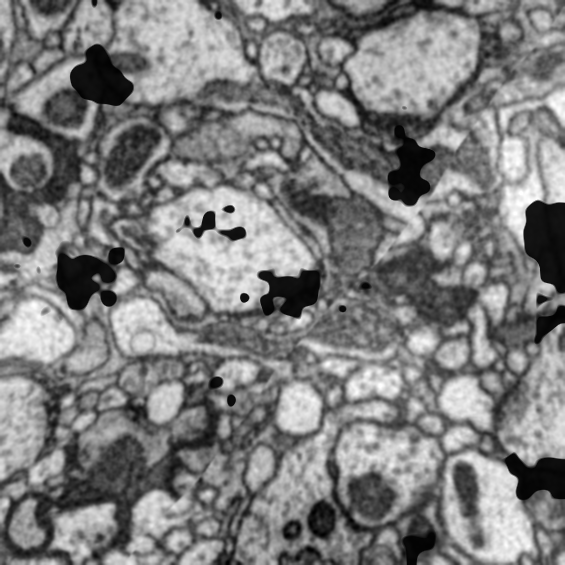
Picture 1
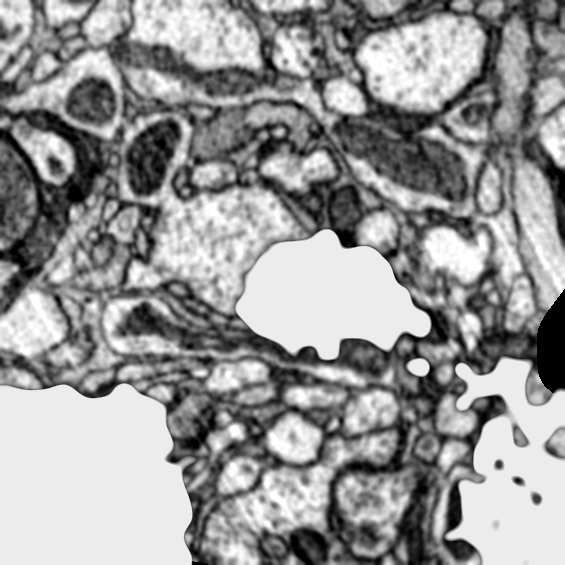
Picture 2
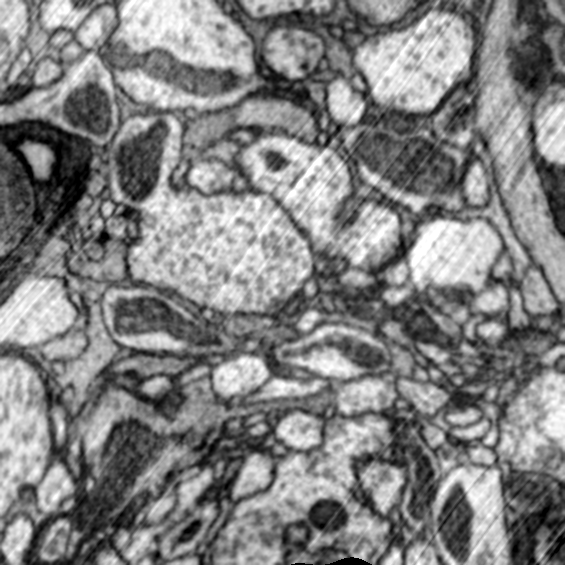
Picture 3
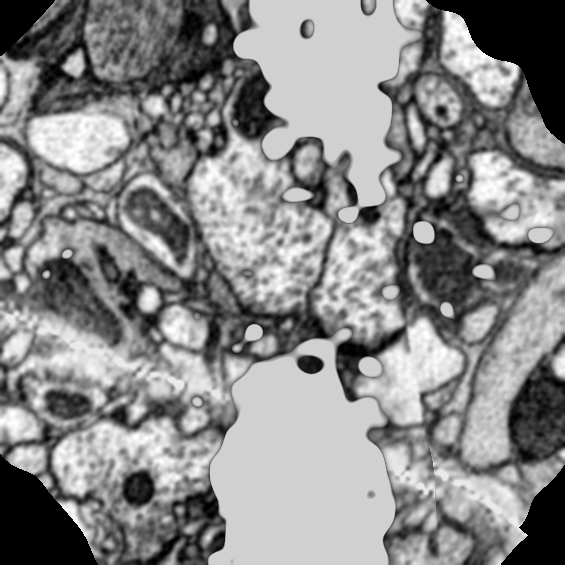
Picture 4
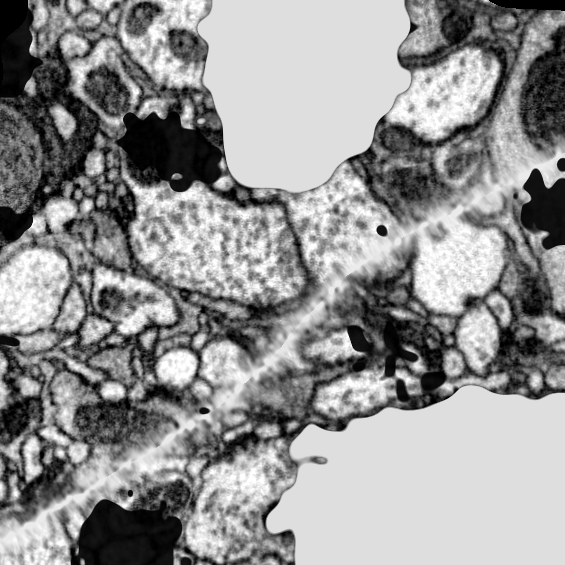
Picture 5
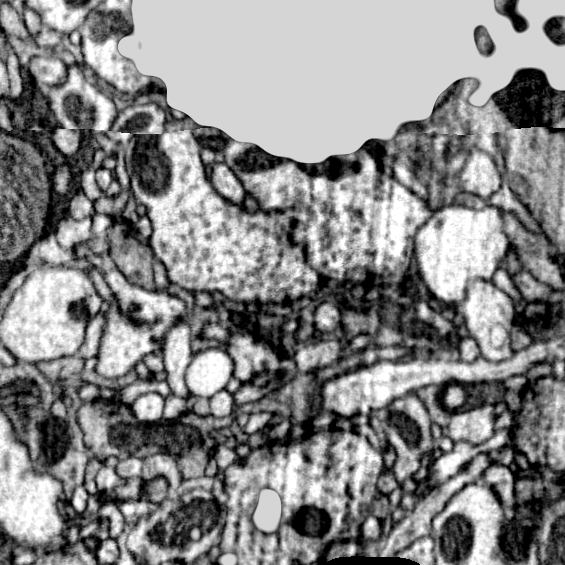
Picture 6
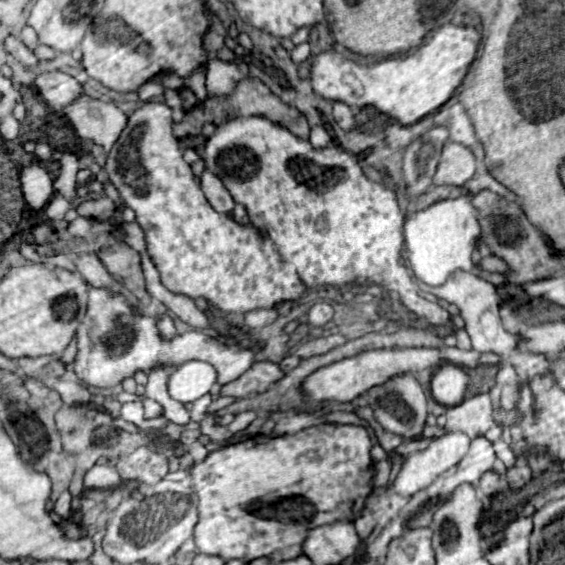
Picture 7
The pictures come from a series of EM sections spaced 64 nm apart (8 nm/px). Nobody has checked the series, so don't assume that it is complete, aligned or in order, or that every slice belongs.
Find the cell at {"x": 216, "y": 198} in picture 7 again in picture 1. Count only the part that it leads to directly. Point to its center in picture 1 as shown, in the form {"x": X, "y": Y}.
{"x": 180, "y": 175}

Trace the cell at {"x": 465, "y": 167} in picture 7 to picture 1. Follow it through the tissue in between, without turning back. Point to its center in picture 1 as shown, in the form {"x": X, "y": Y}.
{"x": 513, "y": 164}

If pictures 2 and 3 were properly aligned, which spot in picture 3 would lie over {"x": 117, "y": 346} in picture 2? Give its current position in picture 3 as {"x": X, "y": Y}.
{"x": 122, "y": 338}

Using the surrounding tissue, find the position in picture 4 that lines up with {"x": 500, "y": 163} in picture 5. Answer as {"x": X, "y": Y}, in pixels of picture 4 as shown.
{"x": 526, "y": 296}

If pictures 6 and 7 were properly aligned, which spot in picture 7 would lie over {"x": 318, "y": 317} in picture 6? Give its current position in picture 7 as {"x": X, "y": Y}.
{"x": 312, "y": 316}

